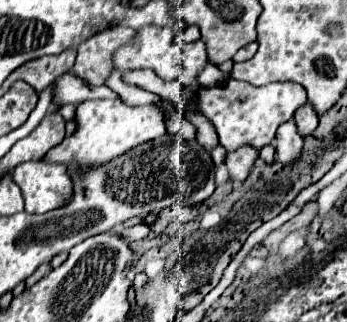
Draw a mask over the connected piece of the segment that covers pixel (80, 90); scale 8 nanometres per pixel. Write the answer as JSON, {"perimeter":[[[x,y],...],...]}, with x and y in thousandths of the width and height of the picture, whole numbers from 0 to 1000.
{"perimeter":[[[187,224],[159,248],[153,273],[153,329],[170,342],[187,323],[233,323],[245,311],[274,304],[331,304],[337,292],[314,267],[268,267],[251,248],[216,236],[210,224]]]}

